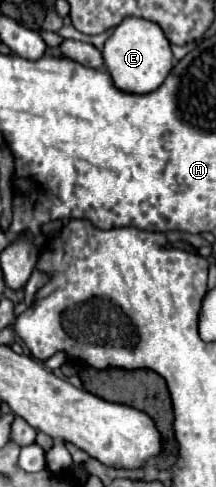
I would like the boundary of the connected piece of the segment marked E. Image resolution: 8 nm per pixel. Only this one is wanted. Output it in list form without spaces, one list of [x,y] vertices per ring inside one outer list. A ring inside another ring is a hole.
[[[125,18],[113,30],[103,46],[103,60],[113,84],[129,94],[149,94],[157,90],[173,68],[173,54],[163,30],[157,24],[141,18]]]

